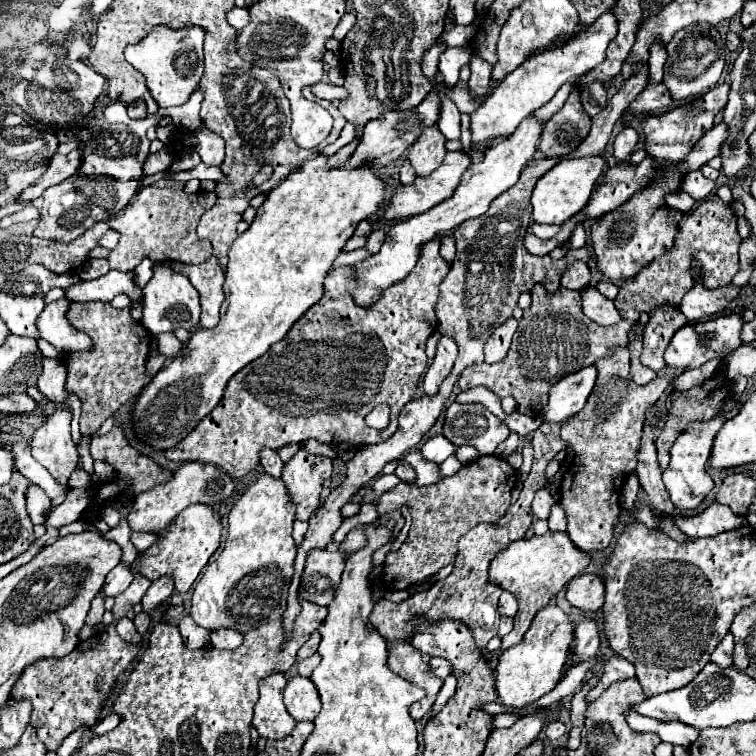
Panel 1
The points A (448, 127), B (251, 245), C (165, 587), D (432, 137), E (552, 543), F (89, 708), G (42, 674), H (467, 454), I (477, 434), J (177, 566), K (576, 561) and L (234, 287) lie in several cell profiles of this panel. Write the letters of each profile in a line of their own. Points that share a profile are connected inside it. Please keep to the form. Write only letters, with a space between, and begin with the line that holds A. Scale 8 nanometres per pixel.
A
B L
C
D
E K
F G
H
I
J

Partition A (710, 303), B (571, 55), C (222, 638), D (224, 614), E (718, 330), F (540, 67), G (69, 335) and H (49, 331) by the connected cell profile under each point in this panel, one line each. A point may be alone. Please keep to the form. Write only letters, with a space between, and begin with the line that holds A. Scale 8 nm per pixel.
A
B F
C
D
E
G H

